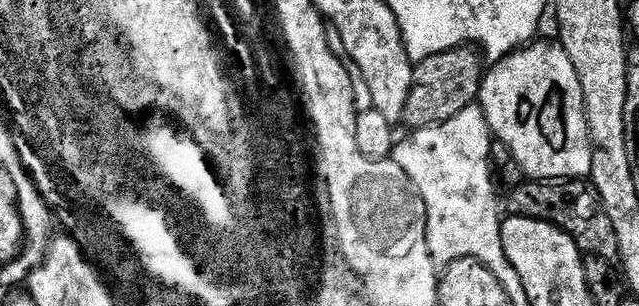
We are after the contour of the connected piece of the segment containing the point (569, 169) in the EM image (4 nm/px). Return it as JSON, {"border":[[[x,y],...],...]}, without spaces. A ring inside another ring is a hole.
{"border":[[[533,41],[520,48],[519,51],[513,51],[506,58],[493,62],[492,68],[487,68],[480,84],[480,93],[478,102],[481,108],[487,113],[487,121],[492,129],[493,136],[504,143],[512,150],[514,158],[520,162],[520,167],[525,171],[525,176],[535,177],[538,179],[583,179],[587,180],[594,171],[594,140],[592,129],[588,126],[588,106],[584,101],[584,85],[579,70],[575,67],[575,61],[568,55],[566,49],[559,41],[552,43],[540,43]]]}

